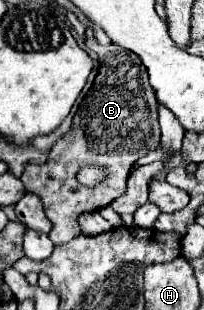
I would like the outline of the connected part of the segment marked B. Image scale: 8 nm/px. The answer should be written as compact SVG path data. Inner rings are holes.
M114 44L110 46L92 46L92 50L98 54L98 74L94 78L92 88L88 90L88 94L84 96L82 104L78 106L76 114L74 114L74 128L70 128L50 150L48 160L38 166L38 164L28 164L28 168L22 174L22 184L26 188L26 192L32 192L36 196L42 198L44 202L44 210L48 220L52 222L52 232L48 234L48 238L54 244L66 244L72 238L76 238L80 234L80 224L78 224L78 216L82 216L84 212L94 212L100 210L104 206L108 206L112 200L116 200L120 194L126 192L126 182L130 176L130 168L134 166L134 162L142 156L146 156L150 152L150 138L154 136L154 146L160 142L160 126L158 126L158 102L156 96L152 92L152 86L148 82L148 72L144 68L144 64L140 62L140 58L136 58L136 54L124 50L124 48L116 48ZM82 166L100 166L106 168L108 172L108 180L98 182L96 186L88 188L88 190L78 190L78 180L76 174Z

